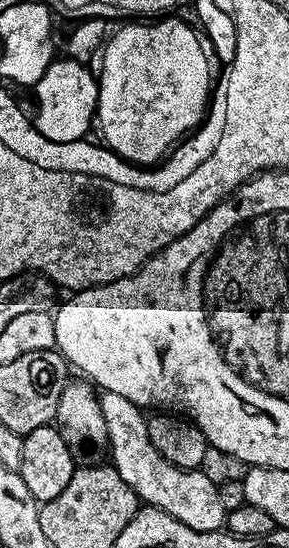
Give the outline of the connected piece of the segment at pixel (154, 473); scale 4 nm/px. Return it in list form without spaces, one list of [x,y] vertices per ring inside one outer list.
[[[101,391],[99,398],[103,421],[107,421],[107,451],[110,456],[113,454],[112,467],[118,471],[122,481],[134,490],[140,502],[158,507],[160,511],[165,511],[196,531],[222,530],[227,523],[227,513],[223,509],[223,501],[219,501],[218,484],[207,481],[207,477],[199,469],[184,471],[164,459],[147,433],[146,416],[142,408],[127,401],[127,397],[119,397],[119,393]]]

